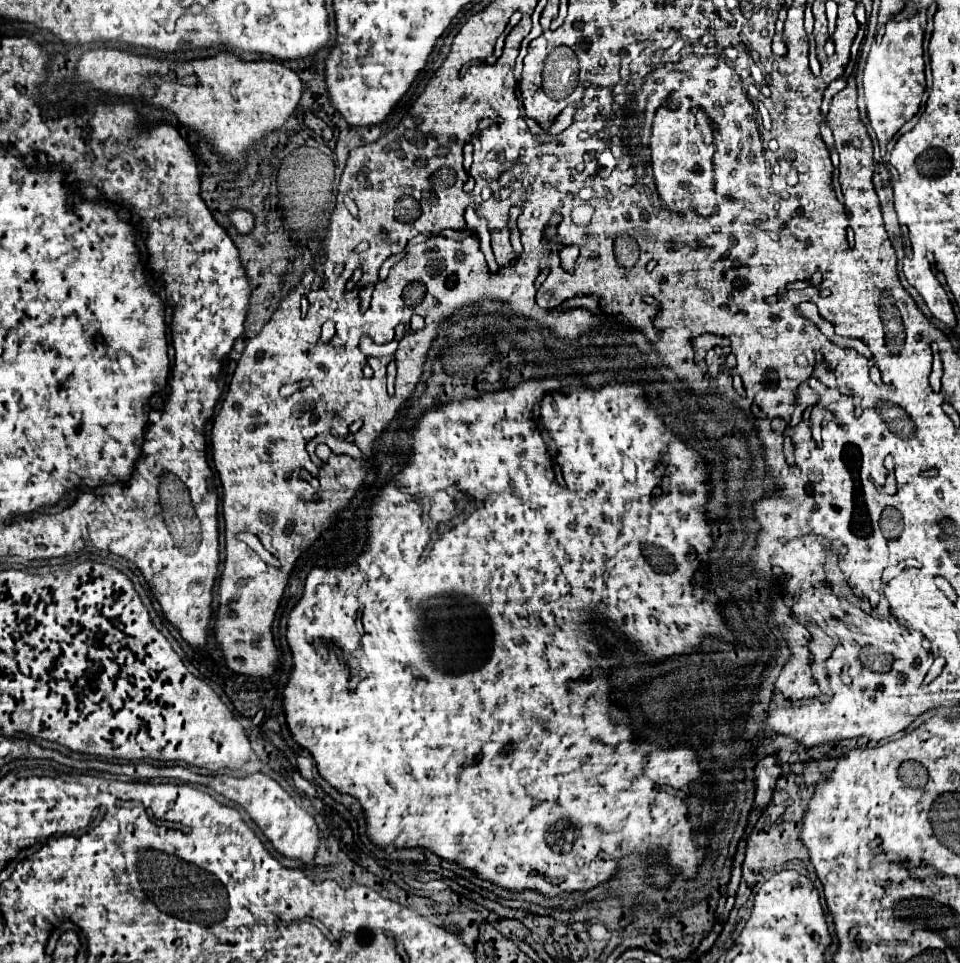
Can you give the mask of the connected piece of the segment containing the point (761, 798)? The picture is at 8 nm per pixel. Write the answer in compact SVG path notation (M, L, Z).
M765 757L759 761L759 765L755 767L755 785L757 785L757 795L755 795L755 803L769 803L775 783L777 779L783 775L781 765L777 761L777 757Z

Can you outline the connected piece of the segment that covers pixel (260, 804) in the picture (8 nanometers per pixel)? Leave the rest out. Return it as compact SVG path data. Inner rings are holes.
M137 765L137 777L141 779L151 779L151 777L167 777L167 779L179 779L183 783L199 783L205 787L211 787L215 791L219 791L221 795L225 795L227 799L239 803L249 817L259 825L259 829L265 833L265 837L273 843L275 851L281 853L287 859L297 859L303 861L305 865L313 863L315 853L319 849L319 835L317 835L317 823L315 819L303 811L293 797L271 777L263 775L263 773L253 773L249 777L243 779L233 779L227 775L197 775L193 771L189 771L187 767L153 767L153 765Z

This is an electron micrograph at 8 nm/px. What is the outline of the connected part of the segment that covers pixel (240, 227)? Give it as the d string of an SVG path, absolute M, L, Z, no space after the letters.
M235 209L235 211L229 213L229 217L231 217L233 225L237 227L237 231L239 231L241 235L251 233L251 229L253 229L253 215L251 215L249 211L245 211L245 209Z

